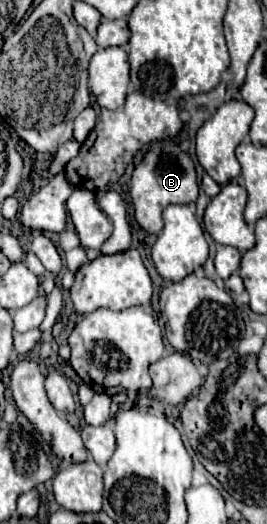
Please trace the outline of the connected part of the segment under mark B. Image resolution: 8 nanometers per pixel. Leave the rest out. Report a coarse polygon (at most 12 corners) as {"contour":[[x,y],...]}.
{"contour":[[175,140],[153,142],[129,192],[145,232],[167,204],[197,200],[195,164]]}

